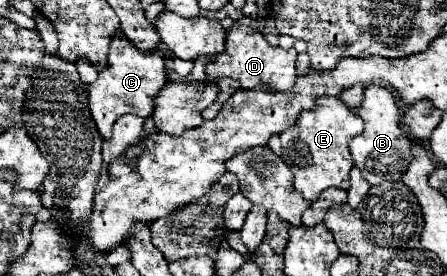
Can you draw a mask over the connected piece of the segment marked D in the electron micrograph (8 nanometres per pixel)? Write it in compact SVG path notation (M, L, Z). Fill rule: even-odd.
M231 27L227 31L227 43L225 51L215 55L211 63L207 63L205 69L205 83L217 83L223 77L231 77L239 81L239 89L265 89L265 91L289 91L295 85L295 49L283 49L283 47L271 47L261 33L257 33L253 27Z

